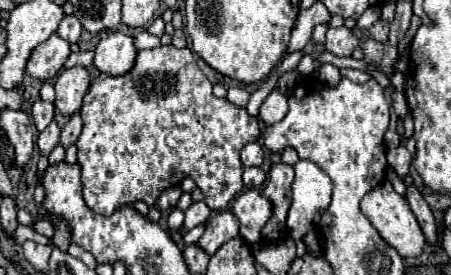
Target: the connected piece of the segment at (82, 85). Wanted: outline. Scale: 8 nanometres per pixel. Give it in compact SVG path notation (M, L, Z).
M85 67L63 69L55 81L55 109L61 115L75 115L83 107L85 93L89 91L89 73Z

